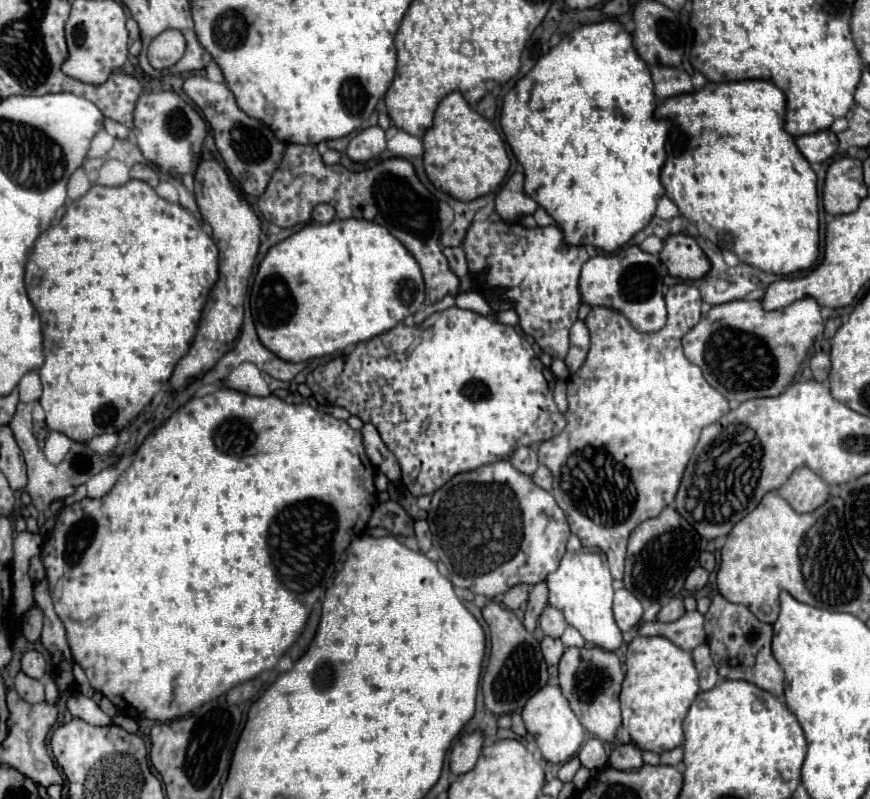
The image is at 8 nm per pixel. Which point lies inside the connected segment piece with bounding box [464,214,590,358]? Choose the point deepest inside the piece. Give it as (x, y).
(540, 272)

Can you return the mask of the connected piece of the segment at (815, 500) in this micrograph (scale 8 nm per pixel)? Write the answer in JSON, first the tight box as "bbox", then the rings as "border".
{"bbox":[778,468,830,512],"border":[[[798,468],[788,478],[788,482],[778,490],[778,494],[796,512],[814,512],[828,500],[830,486],[810,468]]]}

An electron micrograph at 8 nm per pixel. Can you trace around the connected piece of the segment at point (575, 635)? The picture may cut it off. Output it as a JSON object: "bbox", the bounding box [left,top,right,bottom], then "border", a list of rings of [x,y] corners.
{"bbox":[560,626,584,646],"border":[[[572,626],[566,628],[566,632],[560,636],[560,640],[566,644],[566,646],[584,646],[584,638],[580,636],[580,632]]]}

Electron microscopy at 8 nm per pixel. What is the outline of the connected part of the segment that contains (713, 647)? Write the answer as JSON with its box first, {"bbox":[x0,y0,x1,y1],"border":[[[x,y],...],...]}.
{"bbox":[704,594,784,698],"border":[[[716,594],[712,598],[710,610],[706,612],[704,628],[708,634],[708,646],[714,666],[724,680],[746,680],[774,694],[776,698],[784,696],[784,672],[770,650],[772,624],[760,622],[746,606],[732,604],[724,596]]]}

